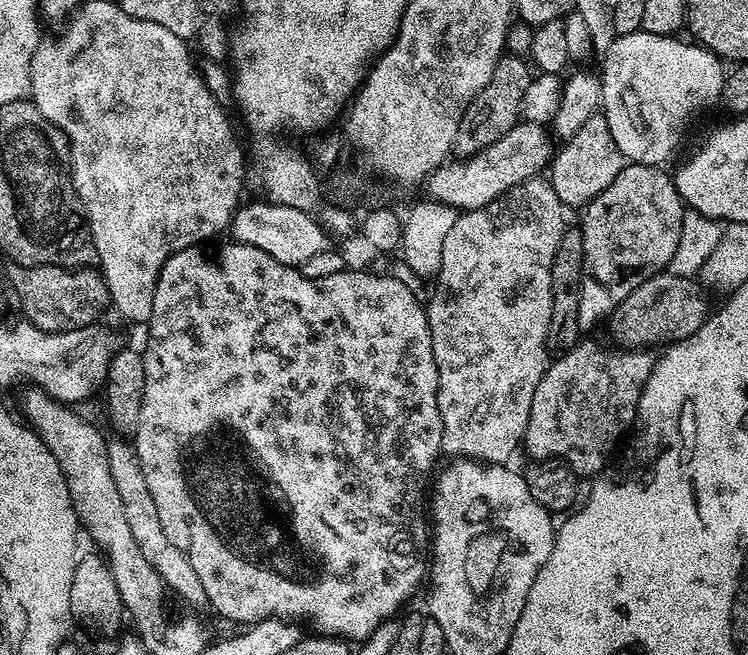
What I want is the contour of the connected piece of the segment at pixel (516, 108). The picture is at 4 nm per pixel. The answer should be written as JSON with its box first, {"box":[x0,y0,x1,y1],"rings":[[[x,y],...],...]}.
{"box":[452,54,533,157],"rings":[[[505,54],[500,57],[498,66],[494,66],[494,74],[490,74],[490,83],[470,102],[462,118],[452,147],[457,157],[473,156],[475,152],[482,151],[498,138],[502,138],[515,124],[521,123],[522,98],[526,94],[526,86],[530,86],[533,75],[533,69],[523,55]]]}

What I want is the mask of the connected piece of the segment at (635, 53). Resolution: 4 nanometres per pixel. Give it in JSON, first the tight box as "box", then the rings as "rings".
{"box":[600,31,726,167],"rings":[[[646,31],[635,32],[634,34],[626,34],[616,36],[614,42],[611,43],[610,47],[602,54],[602,70],[600,69],[601,77],[601,111],[604,118],[608,122],[608,128],[610,128],[610,134],[618,146],[621,154],[624,156],[625,161],[633,164],[640,165],[654,165],[661,167],[666,164],[666,160],[670,159],[672,154],[675,152],[678,144],[682,140],[682,136],[689,126],[690,122],[702,111],[708,109],[710,106],[720,100],[721,91],[724,88],[724,81],[726,79],[726,70],[723,69],[723,61],[712,53],[703,45],[698,45],[694,42],[680,42],[679,37],[673,36],[662,36],[656,34],[650,34]]]}

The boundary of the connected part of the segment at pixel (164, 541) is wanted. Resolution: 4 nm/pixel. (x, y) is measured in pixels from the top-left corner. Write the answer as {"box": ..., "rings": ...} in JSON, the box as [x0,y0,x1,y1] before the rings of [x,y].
{"box":[107,439,205,603],"rings":[[[115,439],[107,441],[107,462],[110,465],[110,474],[113,475],[114,486],[118,488],[118,494],[121,495],[126,520],[129,523],[130,531],[133,532],[138,550],[142,551],[146,562],[149,562],[150,566],[154,566],[167,589],[171,591],[173,589],[178,595],[189,598],[192,602],[203,603],[205,590],[202,588],[201,582],[198,581],[194,568],[190,566],[184,552],[171,545],[171,541],[168,541],[167,535],[163,531],[158,509],[155,508],[154,498],[151,497],[146,478],[143,477],[135,447],[127,439]]]}

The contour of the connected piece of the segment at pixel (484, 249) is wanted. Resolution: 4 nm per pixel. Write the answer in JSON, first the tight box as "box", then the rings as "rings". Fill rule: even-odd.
{"box":[426,178,566,465],"rings":[[[533,178],[515,184],[509,192],[503,192],[494,202],[482,206],[478,210],[460,212],[450,234],[446,234],[446,243],[442,245],[442,266],[437,270],[434,283],[436,289],[432,297],[426,300],[430,338],[434,350],[434,362],[438,366],[438,410],[442,414],[442,446],[441,453],[448,458],[463,458],[485,464],[507,465],[508,459],[521,447],[524,431],[530,418],[530,402],[534,402],[534,390],[538,390],[538,382],[544,376],[549,363],[550,345],[548,327],[552,313],[552,263],[558,254],[558,242],[562,242],[566,231],[564,224],[566,207],[554,192],[554,186],[548,178]]]}

